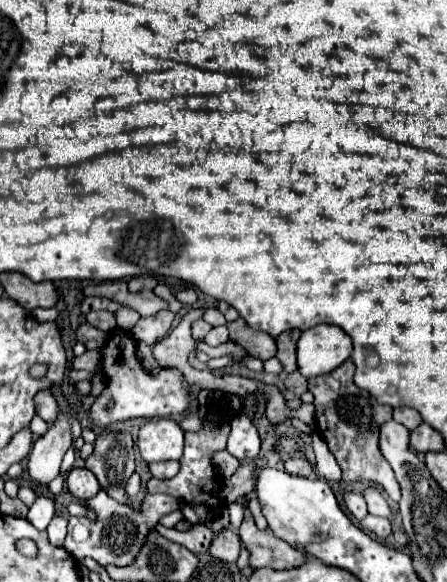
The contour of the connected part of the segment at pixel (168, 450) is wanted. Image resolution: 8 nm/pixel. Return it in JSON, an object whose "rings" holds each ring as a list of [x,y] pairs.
{"rings":[[[150,419],[138,433],[138,449],[146,463],[180,459],[184,435],[176,419]]]}

